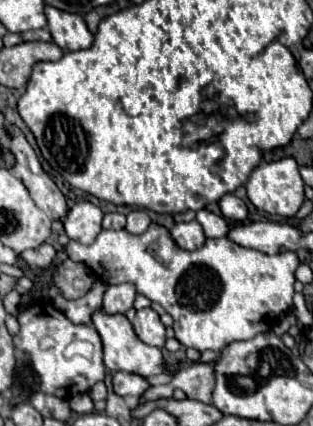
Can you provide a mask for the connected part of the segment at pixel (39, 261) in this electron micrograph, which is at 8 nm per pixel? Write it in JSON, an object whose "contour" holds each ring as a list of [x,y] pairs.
{"contour":[[[43,243],[37,249],[27,249],[19,253],[19,259],[25,261],[29,267],[49,267],[55,259],[55,249],[49,243]]]}

